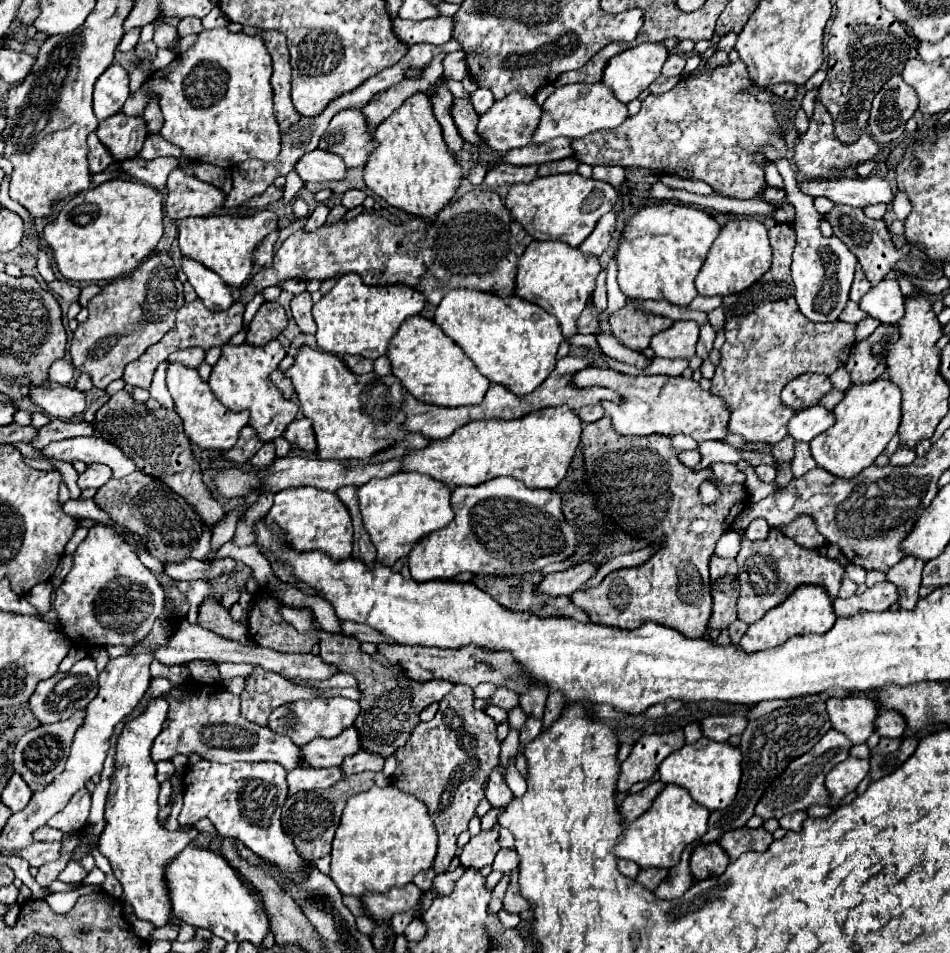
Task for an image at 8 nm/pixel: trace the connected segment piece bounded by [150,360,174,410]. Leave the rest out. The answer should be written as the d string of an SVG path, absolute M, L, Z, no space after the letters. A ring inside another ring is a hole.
M166 360L166 362L160 362L160 366L156 368L154 380L152 380L152 386L150 386L150 398L160 402L162 408L174 410L174 402L172 402L170 392L166 388L166 370L168 370L168 366L170 366L170 362Z

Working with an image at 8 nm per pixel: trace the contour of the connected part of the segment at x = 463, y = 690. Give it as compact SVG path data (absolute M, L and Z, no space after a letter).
M456 686L448 696L444 696L444 700L440 700L436 716L430 722L420 722L414 728L410 740L396 752L398 768L392 774L392 784L402 792L416 796L428 806L428 814L438 832L438 854L434 860L436 874L446 872L452 858L456 856L456 840L468 828L470 818L476 814L476 808L484 798L490 774L498 766L498 756L500 740L496 738L496 722L484 710L474 708L474 692L468 686Z

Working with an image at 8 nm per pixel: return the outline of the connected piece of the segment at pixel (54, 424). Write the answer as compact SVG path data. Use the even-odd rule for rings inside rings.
M54 418L46 426L40 428L40 438L32 442L34 448L44 448L50 442L56 440L66 440L66 438L76 438L76 436L92 436L94 434L94 422L72 422L72 420L60 420Z

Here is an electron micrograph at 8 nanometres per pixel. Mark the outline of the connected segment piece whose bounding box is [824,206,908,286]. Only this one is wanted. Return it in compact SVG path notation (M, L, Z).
M836 206L824 218L832 224L834 234L856 254L856 258L858 258L858 262L860 262L860 266L864 270L864 276L868 278L868 282L872 286L876 286L878 282L882 282L884 276L894 268L894 264L908 254L906 246L902 250L894 248L894 244L890 240L890 232L888 232L888 228L886 228L884 222L866 218L860 208L854 208L854 206Z

